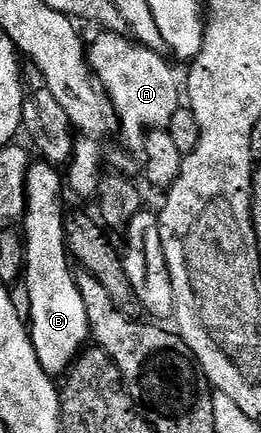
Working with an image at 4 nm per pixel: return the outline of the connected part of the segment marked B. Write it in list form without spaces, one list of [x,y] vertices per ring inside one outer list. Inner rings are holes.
[[[45,162],[31,163],[26,172],[26,214],[24,239],[26,241],[26,271],[24,285],[30,299],[28,327],[36,346],[36,358],[49,376],[58,378],[69,373],[73,363],[91,339],[84,298],[80,298],[75,273],[70,273],[72,260],[66,246],[67,208],[62,201],[64,176],[57,167]]]

